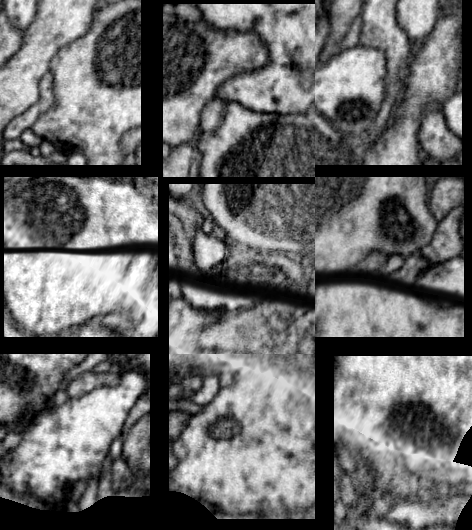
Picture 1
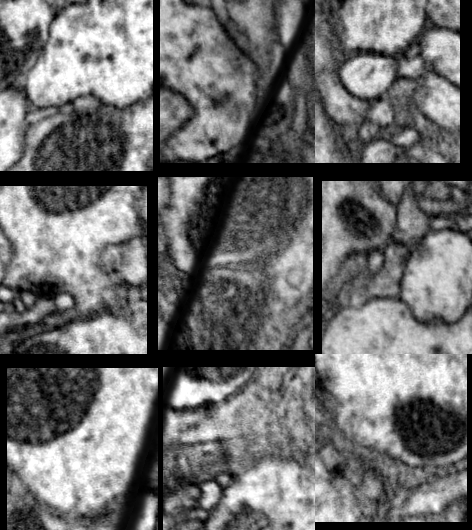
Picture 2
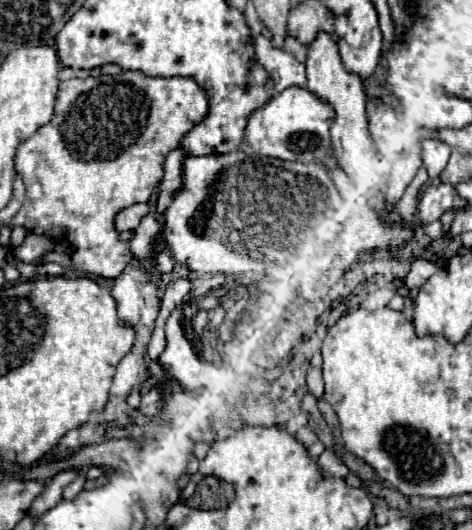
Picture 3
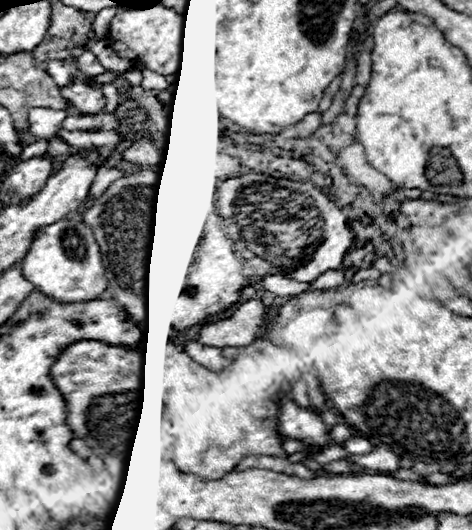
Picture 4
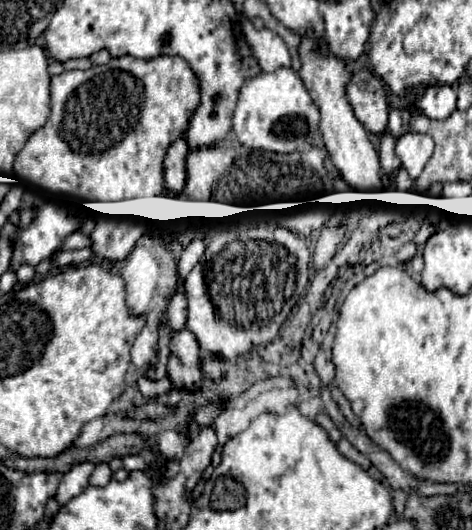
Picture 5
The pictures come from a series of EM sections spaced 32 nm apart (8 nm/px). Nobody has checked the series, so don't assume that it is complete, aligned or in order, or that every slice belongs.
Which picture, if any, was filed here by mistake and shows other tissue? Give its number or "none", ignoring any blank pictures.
none

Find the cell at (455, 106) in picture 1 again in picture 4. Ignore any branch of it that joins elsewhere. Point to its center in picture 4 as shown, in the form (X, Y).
(0, 128)

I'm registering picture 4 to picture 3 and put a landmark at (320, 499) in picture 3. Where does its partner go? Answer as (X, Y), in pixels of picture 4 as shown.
(400, 67)

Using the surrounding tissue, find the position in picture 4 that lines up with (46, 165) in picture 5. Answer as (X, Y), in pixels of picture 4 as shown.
(204, 444)

